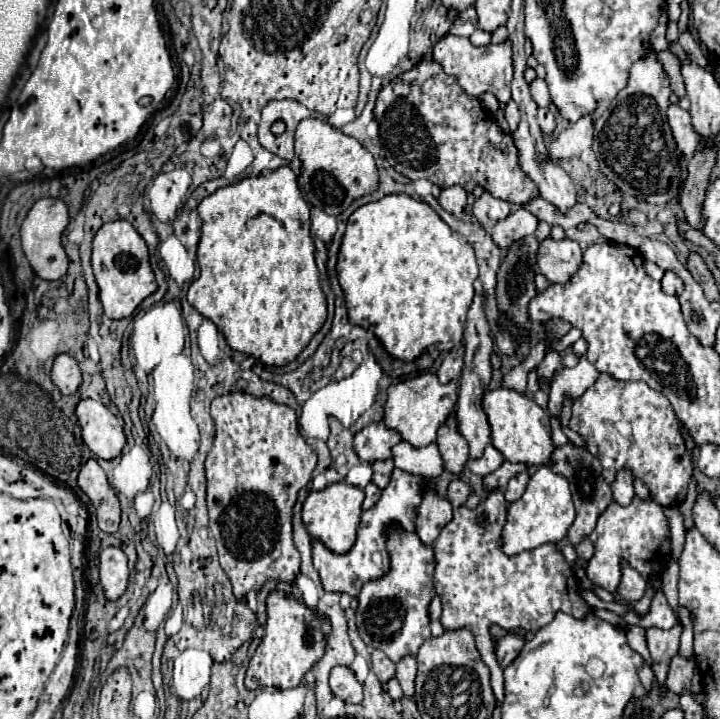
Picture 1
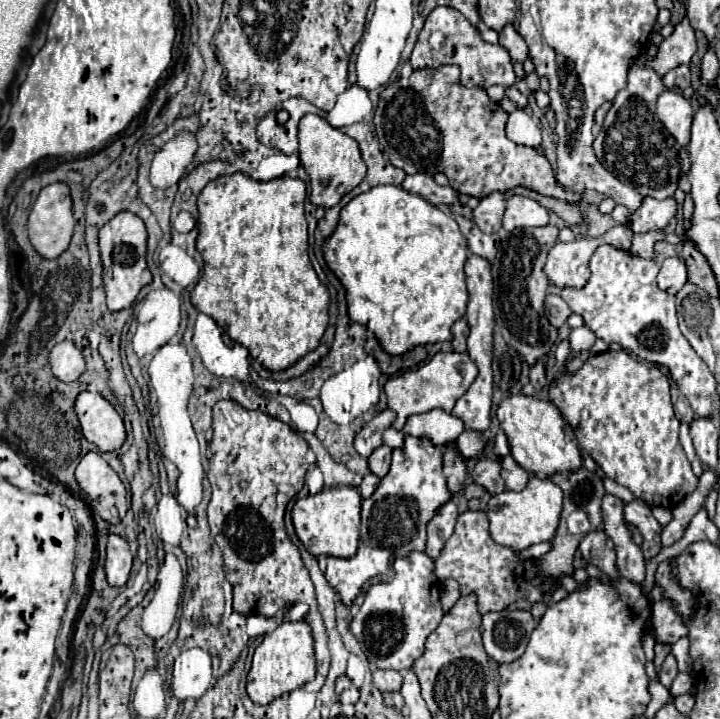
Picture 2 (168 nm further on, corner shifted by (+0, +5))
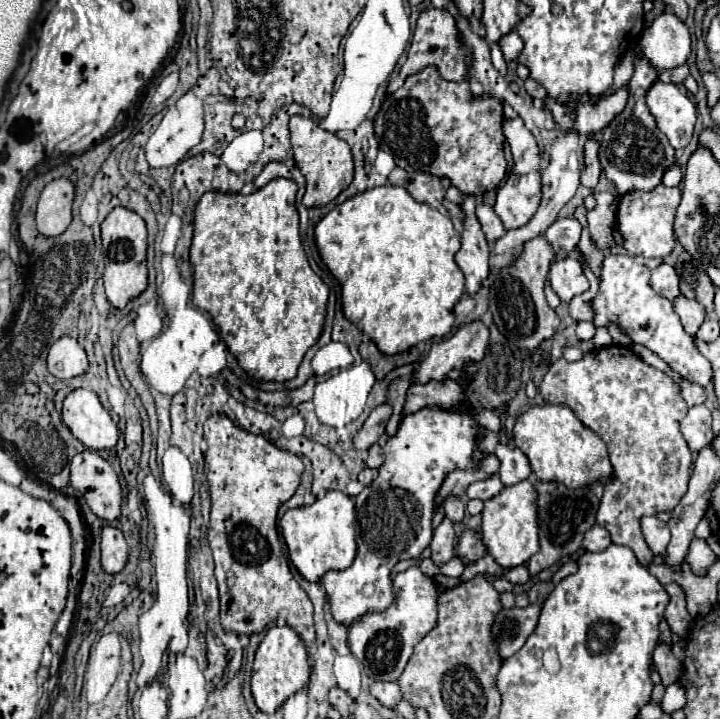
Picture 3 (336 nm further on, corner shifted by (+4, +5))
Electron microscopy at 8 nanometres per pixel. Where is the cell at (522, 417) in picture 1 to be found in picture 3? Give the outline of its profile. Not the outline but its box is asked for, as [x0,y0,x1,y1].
[513,405,613,489]

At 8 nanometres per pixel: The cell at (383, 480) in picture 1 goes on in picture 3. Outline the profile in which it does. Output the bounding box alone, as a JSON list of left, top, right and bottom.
[365,443,383,469]

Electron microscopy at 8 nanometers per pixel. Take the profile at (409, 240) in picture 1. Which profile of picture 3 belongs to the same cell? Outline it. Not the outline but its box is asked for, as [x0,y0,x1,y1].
[315,185,465,355]

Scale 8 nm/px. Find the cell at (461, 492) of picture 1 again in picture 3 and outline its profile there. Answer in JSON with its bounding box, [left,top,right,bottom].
[467,473,505,501]

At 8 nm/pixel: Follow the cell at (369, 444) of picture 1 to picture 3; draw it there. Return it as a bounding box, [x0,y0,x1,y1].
[353,403,393,451]

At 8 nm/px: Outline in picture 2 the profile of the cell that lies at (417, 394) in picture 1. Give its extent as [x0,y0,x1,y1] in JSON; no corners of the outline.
[385,351,477,431]

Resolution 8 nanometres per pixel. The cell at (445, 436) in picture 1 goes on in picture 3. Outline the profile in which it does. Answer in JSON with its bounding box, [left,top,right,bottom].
[443,497,465,523]

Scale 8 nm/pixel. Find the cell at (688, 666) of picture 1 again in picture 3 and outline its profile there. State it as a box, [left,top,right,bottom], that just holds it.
[653,643,681,687]

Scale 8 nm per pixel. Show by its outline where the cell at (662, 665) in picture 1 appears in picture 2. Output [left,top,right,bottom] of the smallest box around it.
[649,599,687,645]

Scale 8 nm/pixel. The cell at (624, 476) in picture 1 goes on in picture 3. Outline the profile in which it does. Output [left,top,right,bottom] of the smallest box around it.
[641,517,669,555]

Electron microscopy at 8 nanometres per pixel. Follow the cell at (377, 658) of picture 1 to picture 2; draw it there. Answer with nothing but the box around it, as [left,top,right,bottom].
[373,669,401,691]

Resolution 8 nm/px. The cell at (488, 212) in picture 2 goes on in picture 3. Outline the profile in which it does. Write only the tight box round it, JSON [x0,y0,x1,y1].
[477,203,505,245]

